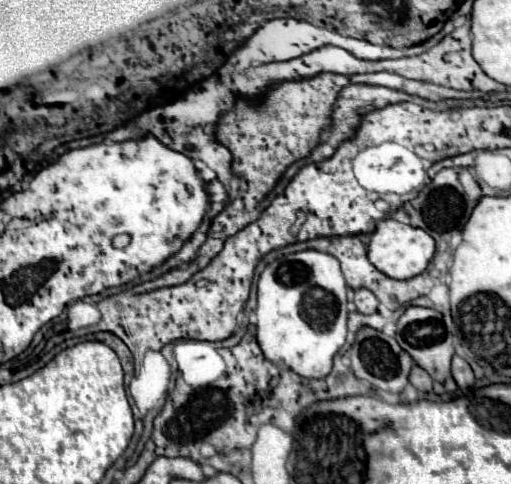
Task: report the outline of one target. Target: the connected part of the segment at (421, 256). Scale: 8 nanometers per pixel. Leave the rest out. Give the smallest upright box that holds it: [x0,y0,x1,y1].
[368,219,434,279]

